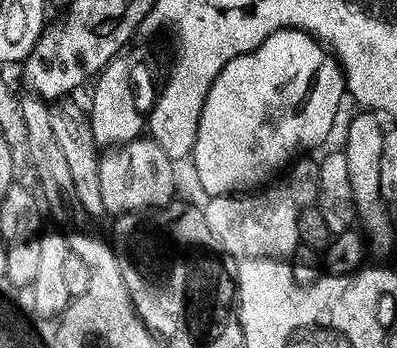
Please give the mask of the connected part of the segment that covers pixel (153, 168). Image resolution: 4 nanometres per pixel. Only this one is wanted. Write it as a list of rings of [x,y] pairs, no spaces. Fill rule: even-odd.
[[[138,137],[130,141],[130,143],[122,143],[118,146],[108,148],[100,156],[101,164],[99,165],[99,193],[103,193],[103,205],[105,206],[105,211],[111,216],[117,217],[124,212],[132,211],[147,211],[150,208],[162,208],[168,206],[169,203],[174,202],[175,195],[173,195],[173,190],[176,189],[177,183],[173,180],[173,167],[175,167],[174,160],[167,157],[167,153],[163,153],[163,149],[157,144],[155,140],[151,137]]]

